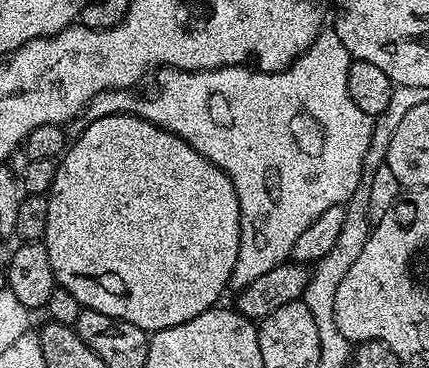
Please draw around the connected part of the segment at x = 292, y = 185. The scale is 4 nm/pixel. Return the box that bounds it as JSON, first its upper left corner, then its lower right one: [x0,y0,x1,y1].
[69,31,373,291]

